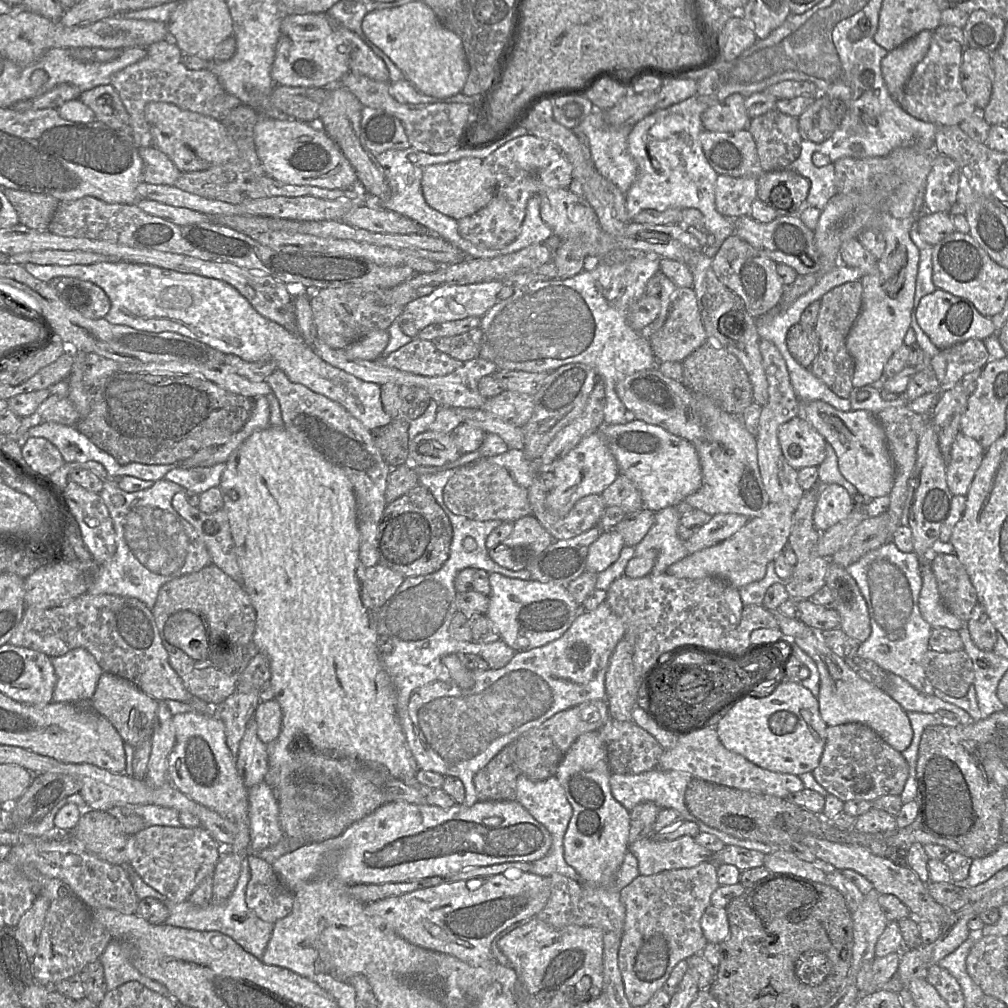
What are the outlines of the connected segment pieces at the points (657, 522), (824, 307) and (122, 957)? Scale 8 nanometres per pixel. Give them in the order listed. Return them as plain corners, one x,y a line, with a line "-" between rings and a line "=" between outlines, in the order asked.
675,506
656,512
653,525
634,547
634,557
641,557
649,550
657,551
658,556
650,574
663,574
669,566
689,555
685,541
678,535
680,518
=
861,280
849,281
834,287
820,299
820,309
815,325
819,337
819,352
810,370
832,392
841,398
849,398
852,391
854,360
846,347
846,339
862,307
=
113,939
100,957
104,969
106,991
116,989
124,983
135,981
151,991
168,995
161,983
141,974
134,966
134,946
125,940

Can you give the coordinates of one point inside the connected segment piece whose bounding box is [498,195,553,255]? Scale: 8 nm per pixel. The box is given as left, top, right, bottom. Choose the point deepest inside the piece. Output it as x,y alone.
534,230

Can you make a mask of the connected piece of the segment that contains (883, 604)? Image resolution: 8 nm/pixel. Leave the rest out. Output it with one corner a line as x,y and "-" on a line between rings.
888,541
845,569
856,581
867,603
871,625
870,636
860,643
857,655
900,676
918,691
934,694
922,666
923,657
930,649
928,643
933,627
923,619
918,605
922,588
921,564
914,551
901,552
892,541

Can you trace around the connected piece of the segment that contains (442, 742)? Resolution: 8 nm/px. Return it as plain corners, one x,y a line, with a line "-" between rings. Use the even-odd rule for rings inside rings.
446,469
444,471
435,473
435,474
421,474
419,475
419,484
427,488
431,494
434,496
436,502
447,515
450,523
452,525
452,540
449,548
449,557
445,561
445,563
441,566
441,568
427,575
421,576
413,576
413,577
406,577
400,587
397,589
395,594
380,608
375,609
375,622
376,622
376,631
377,631
377,648
380,660
391,677
391,680
396,689
396,712
402,726
407,745
412,753
412,756
420,770
432,771
442,776
450,776
456,777
463,783
465,789
465,799
464,805
472,806
478,802
478,798
475,791
474,786
474,776
475,774
485,767
506,745
511,742
514,742
521,734
525,733
526,731
541,725
544,721
552,717
558,712
563,710
569,709
576,705
579,705
583,702
590,701
590,700
605,700
606,699
606,691
605,691
605,674
608,668
610,657
618,644
618,642
624,637
625,635
625,625
620,617
618,617
608,606
608,604
604,601
601,603
595,610
593,611
582,611
579,615
575,618
572,622
570,627
566,630
566,632
558,639
543,645
541,647
537,647
528,651
521,651
515,652
515,655
511,659
511,661
502,668
499,669
488,669
484,671
474,670
474,685
469,690
461,690
451,679
450,673
446,666
442,663
442,658
448,654
458,654
463,652
464,646
461,643
455,643
448,637
449,633
449,625
452,620
452,617
456,613
456,604
455,599
457,595
457,591
454,586
454,581
456,575
465,568
474,568
474,569
483,569
490,573
499,573
509,578
521,579
521,580
530,580
531,575
527,569
521,569
518,571
509,570
507,568
499,566
495,563
488,554
488,549
486,547
486,539
488,535
492,532
493,529
500,526
503,522
500,520
487,520
487,521
476,521
468,519
464,516
456,515
452,513
445,505
443,501
443,489
447,484
450,477
455,473
456,469
-
467,537
472,537
476,542
476,548
472,551
466,551
463,547
463,540
-
380,638
388,638
393,646
393,649
390,653
382,653
380,650

